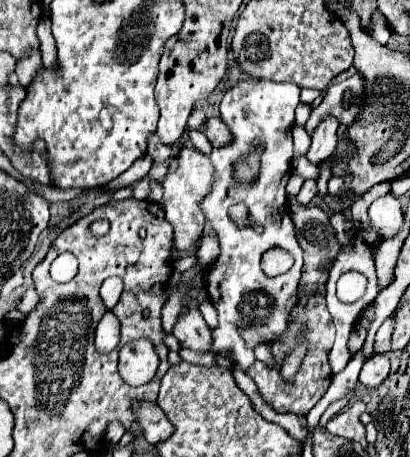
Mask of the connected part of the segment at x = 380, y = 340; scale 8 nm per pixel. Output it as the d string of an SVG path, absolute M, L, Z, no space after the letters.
M387 319L375 335L373 355L383 355L383 353L391 351L391 333L393 333L393 319Z

